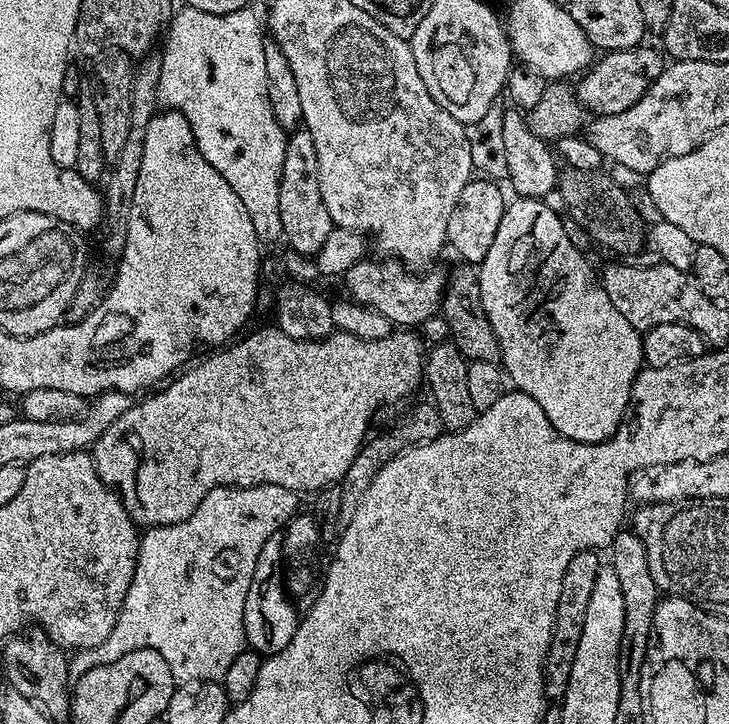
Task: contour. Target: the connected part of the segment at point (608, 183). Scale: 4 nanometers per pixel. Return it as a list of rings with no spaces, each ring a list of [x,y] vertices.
[[[569,167],[561,171],[558,176],[558,196],[564,203],[563,211],[572,215],[572,220],[580,228],[585,228],[598,243],[604,248],[609,248],[612,252],[617,252],[617,257],[632,258],[635,252],[640,252],[646,244],[646,226],[644,230],[644,220],[640,217],[640,212],[636,209],[636,204],[611,180],[608,176],[603,176],[603,171],[578,170]]]

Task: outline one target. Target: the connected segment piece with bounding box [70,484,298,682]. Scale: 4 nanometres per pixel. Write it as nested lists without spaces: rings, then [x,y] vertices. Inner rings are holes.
[[[255,484],[249,488],[212,488],[210,494],[198,502],[190,518],[177,524],[149,527],[145,531],[148,533],[139,537],[138,555],[134,561],[136,572],[131,573],[132,584],[124,595],[124,605],[114,630],[110,630],[110,638],[106,638],[106,642],[97,648],[77,651],[70,660],[71,671],[79,674],[100,664],[118,662],[122,654],[149,648],[166,658],[166,666],[170,666],[177,681],[219,681],[246,644],[246,590],[250,590],[250,578],[254,578],[258,554],[262,554],[262,546],[266,546],[270,537],[277,535],[281,531],[279,528],[296,516],[296,500],[297,493],[286,490],[286,486],[273,484]]]

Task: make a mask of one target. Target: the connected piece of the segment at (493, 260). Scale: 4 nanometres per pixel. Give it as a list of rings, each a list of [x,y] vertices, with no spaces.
[[[516,198],[513,201],[513,204],[511,201],[505,207],[502,226],[498,226],[498,234],[494,234],[494,246],[490,246],[486,258],[478,265],[480,301],[484,307],[484,315],[487,316],[490,326],[494,326],[494,334],[500,339],[502,367],[507,379],[511,383],[513,380],[516,383],[513,385],[519,391],[534,398],[538,406],[542,406],[546,418],[550,418],[550,422],[561,436],[584,443],[600,443],[607,440],[619,428],[622,417],[629,407],[632,398],[632,384],[636,381],[636,375],[640,373],[644,364],[644,345],[641,333],[634,326],[630,326],[626,318],[622,318],[622,313],[614,310],[614,302],[610,302],[601,277],[597,273],[596,276],[592,273],[587,258],[576,249],[575,242],[568,237],[568,232],[564,229],[563,222],[560,221],[561,213],[559,211],[556,213],[548,202],[540,198]]]

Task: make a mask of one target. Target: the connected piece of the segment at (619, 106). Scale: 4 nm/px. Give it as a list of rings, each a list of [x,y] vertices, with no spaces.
[[[644,47],[624,48],[621,52],[605,51],[601,60],[599,57],[595,63],[579,73],[574,84],[574,93],[581,108],[592,116],[605,116],[620,114],[622,110],[632,106],[666,66],[665,57],[659,51],[656,53],[654,49]]]

